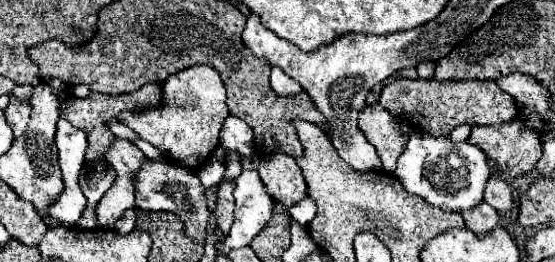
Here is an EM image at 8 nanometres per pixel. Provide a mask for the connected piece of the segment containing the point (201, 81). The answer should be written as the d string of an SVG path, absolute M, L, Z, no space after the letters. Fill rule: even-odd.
M191 66L171 74L163 84L163 104L147 112L121 112L119 120L133 128L143 140L165 150L183 168L197 170L219 144L223 120L229 116L225 106L225 86L219 72L211 66Z

